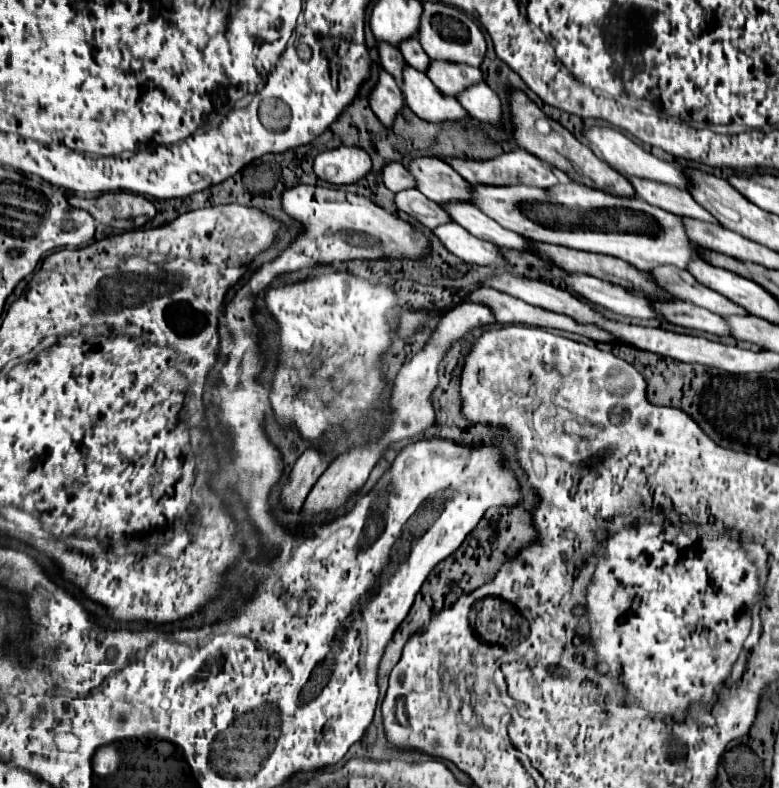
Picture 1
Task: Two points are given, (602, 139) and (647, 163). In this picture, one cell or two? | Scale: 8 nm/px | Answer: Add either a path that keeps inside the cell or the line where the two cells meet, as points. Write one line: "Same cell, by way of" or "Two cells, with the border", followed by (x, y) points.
Same cell, by way of (620, 159)

